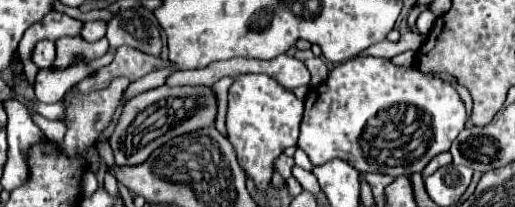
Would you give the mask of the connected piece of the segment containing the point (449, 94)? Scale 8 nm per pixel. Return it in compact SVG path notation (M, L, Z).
M355 57L355 59L349 59L347 63L341 63L339 67L335 67L327 81L317 85L317 87L311 87L307 97L305 97L305 113L303 113L303 121L300 125L300 134L297 145L308 155L309 161L313 165L323 165L335 157L343 159L343 161L349 161L349 165L353 165L359 173L387 173L391 177L399 177L399 175L411 175L411 173L417 173L417 171L423 171L423 167L439 153L443 151L449 151L451 143L455 141L455 137L463 131L465 127L465 105L461 101L461 97L457 95L457 91L437 79L437 77L431 77L431 75L425 75L421 73L419 69L415 67L399 67L399 65L393 65L389 59L381 59L381 57Z

